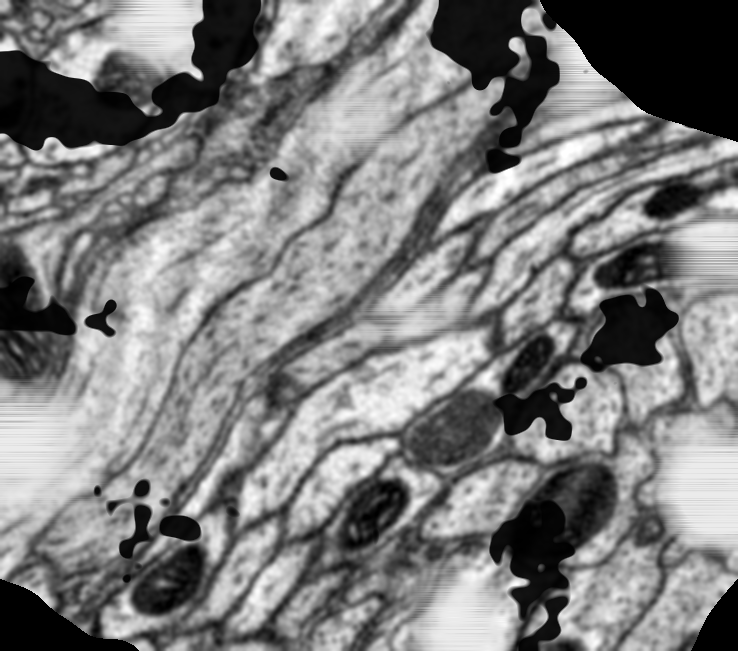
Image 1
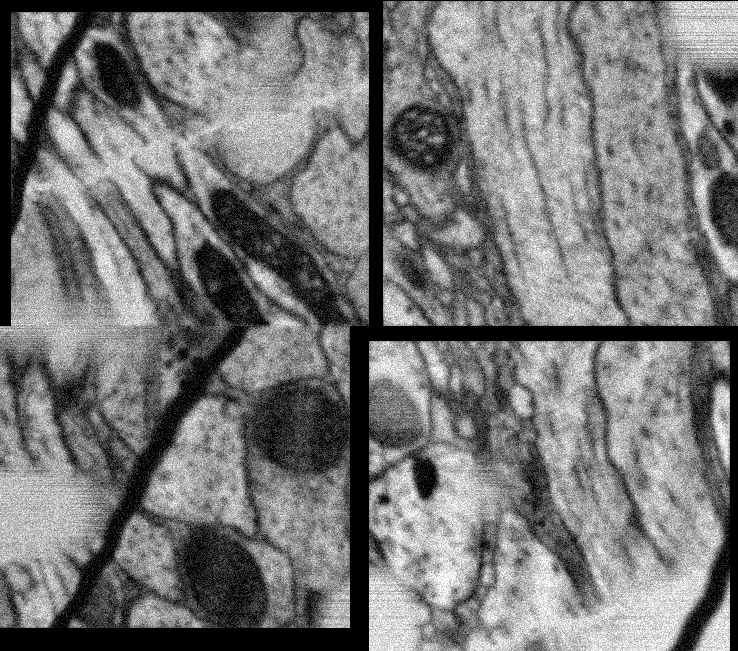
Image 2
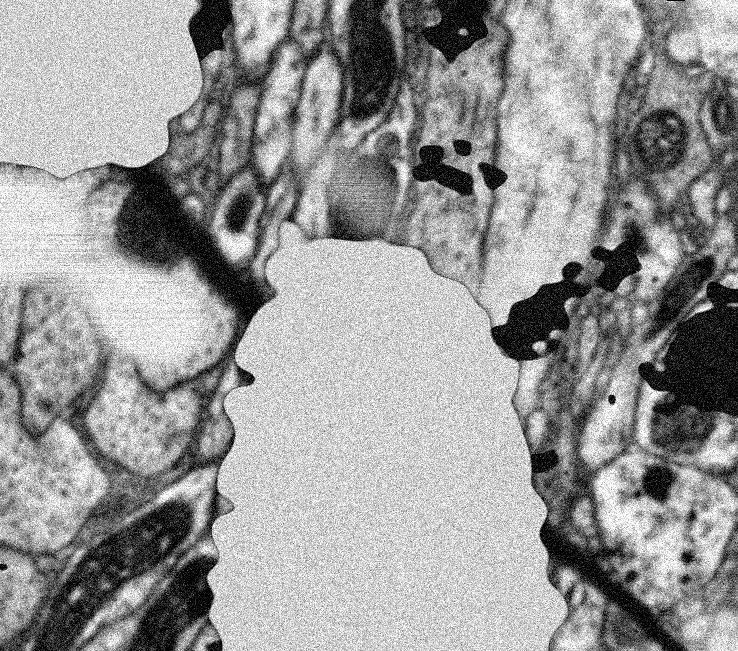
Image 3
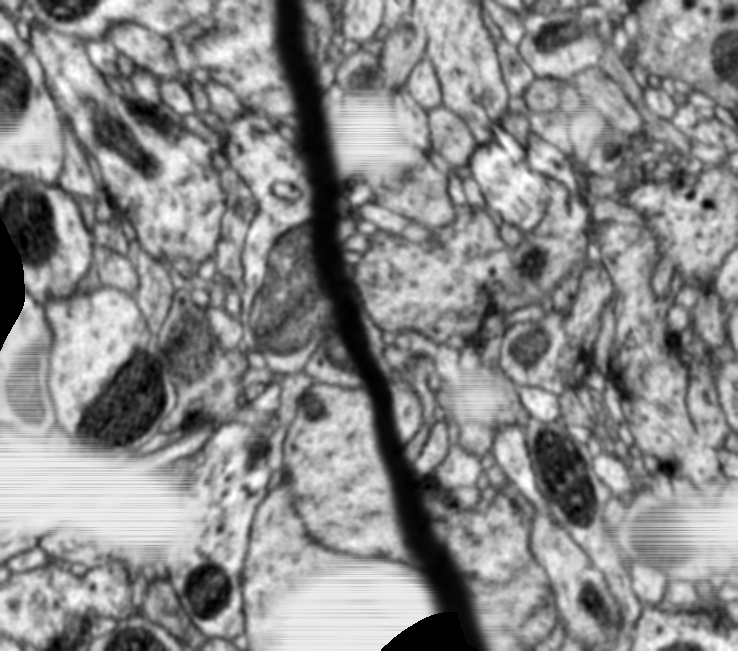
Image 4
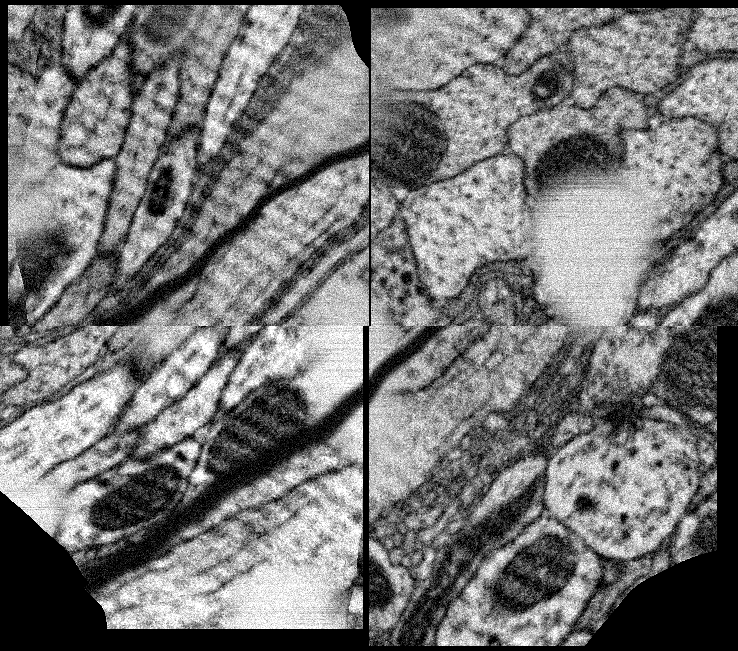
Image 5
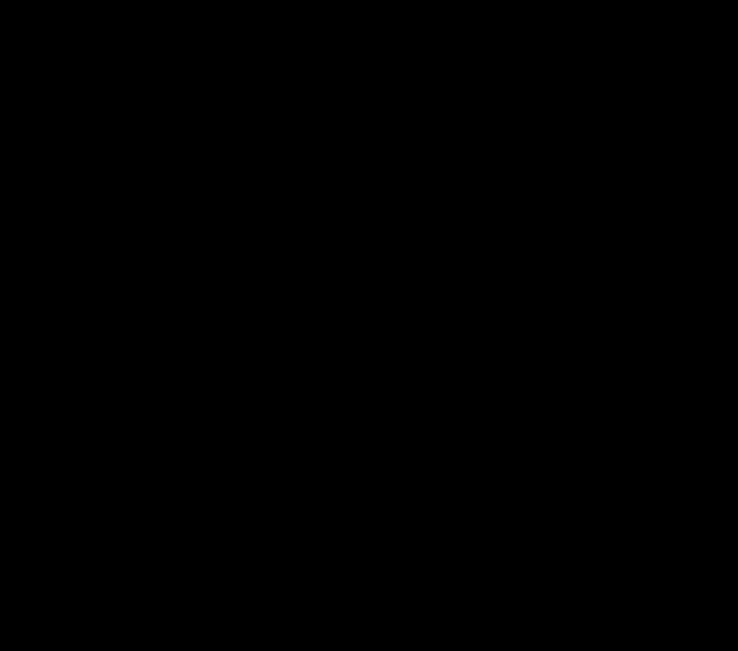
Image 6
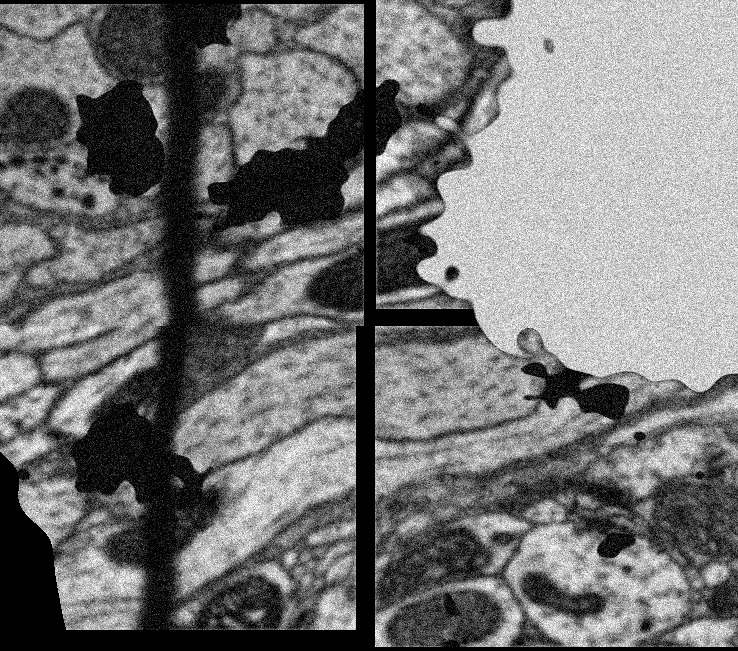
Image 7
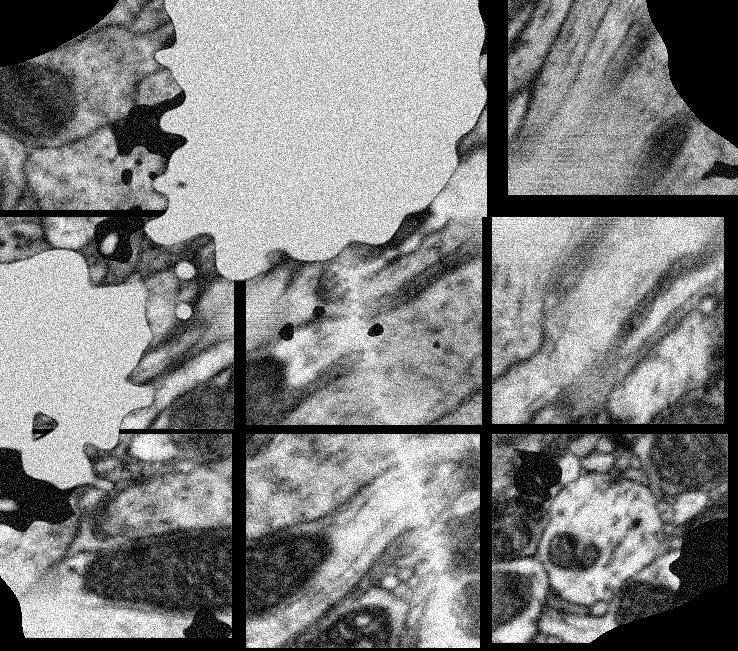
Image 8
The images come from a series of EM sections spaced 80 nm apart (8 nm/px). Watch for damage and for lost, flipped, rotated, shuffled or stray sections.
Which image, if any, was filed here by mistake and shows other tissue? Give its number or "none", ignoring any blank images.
4

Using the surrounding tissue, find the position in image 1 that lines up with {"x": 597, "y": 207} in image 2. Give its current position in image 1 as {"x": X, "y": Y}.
{"x": 172, "y": 369}

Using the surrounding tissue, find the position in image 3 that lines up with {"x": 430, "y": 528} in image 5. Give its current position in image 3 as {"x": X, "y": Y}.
{"x": 599, "y": 337}

